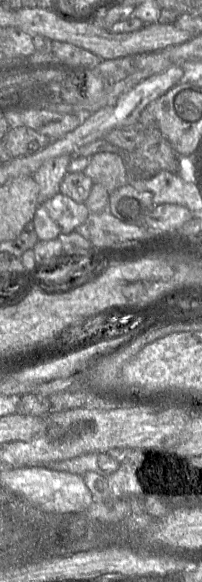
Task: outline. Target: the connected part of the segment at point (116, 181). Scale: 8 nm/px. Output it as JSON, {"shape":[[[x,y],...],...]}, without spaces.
{"shape":[[[94,154],[83,172],[92,179],[93,184],[103,185],[109,194],[129,183],[129,173],[121,154]]]}

